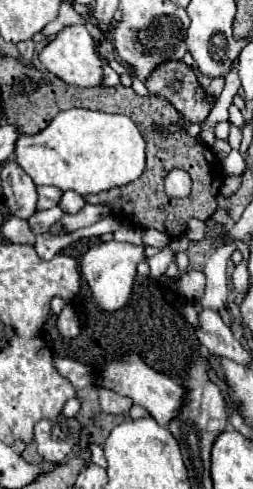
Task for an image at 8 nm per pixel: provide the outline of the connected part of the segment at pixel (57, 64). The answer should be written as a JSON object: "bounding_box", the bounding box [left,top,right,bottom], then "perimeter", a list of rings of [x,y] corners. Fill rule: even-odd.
{"bounding_box":[38,25,104,87],"perimeter":[[[72,25],[72,27],[64,27],[54,41],[50,41],[38,55],[38,59],[42,61],[42,65],[54,73],[56,77],[60,77],[62,81],[70,83],[70,85],[78,85],[78,87],[100,87],[104,81],[104,61],[96,49],[96,41],[94,37],[88,33],[88,29],[84,25]]]}

